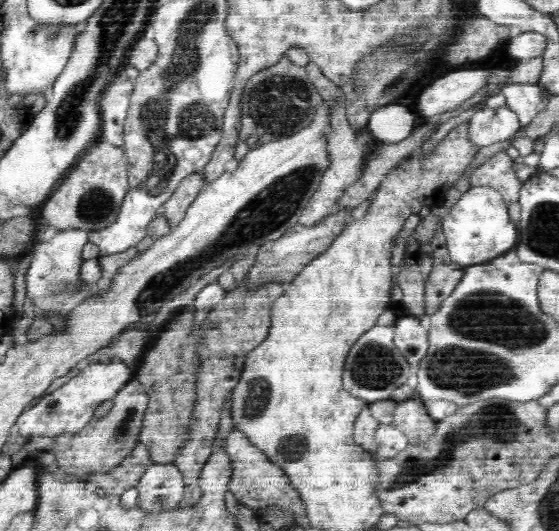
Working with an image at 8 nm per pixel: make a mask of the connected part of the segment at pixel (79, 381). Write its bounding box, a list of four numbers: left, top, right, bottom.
[16,358,136,438]

